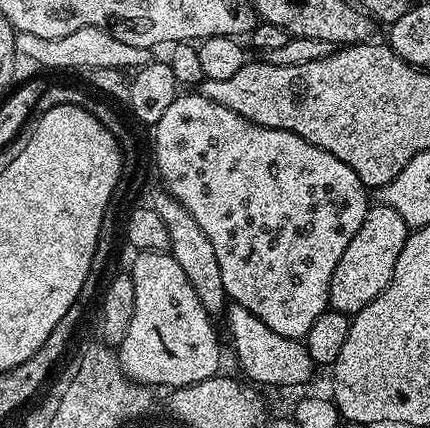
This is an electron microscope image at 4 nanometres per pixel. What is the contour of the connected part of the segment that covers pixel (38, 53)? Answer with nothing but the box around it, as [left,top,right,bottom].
[17,27,151,72]

